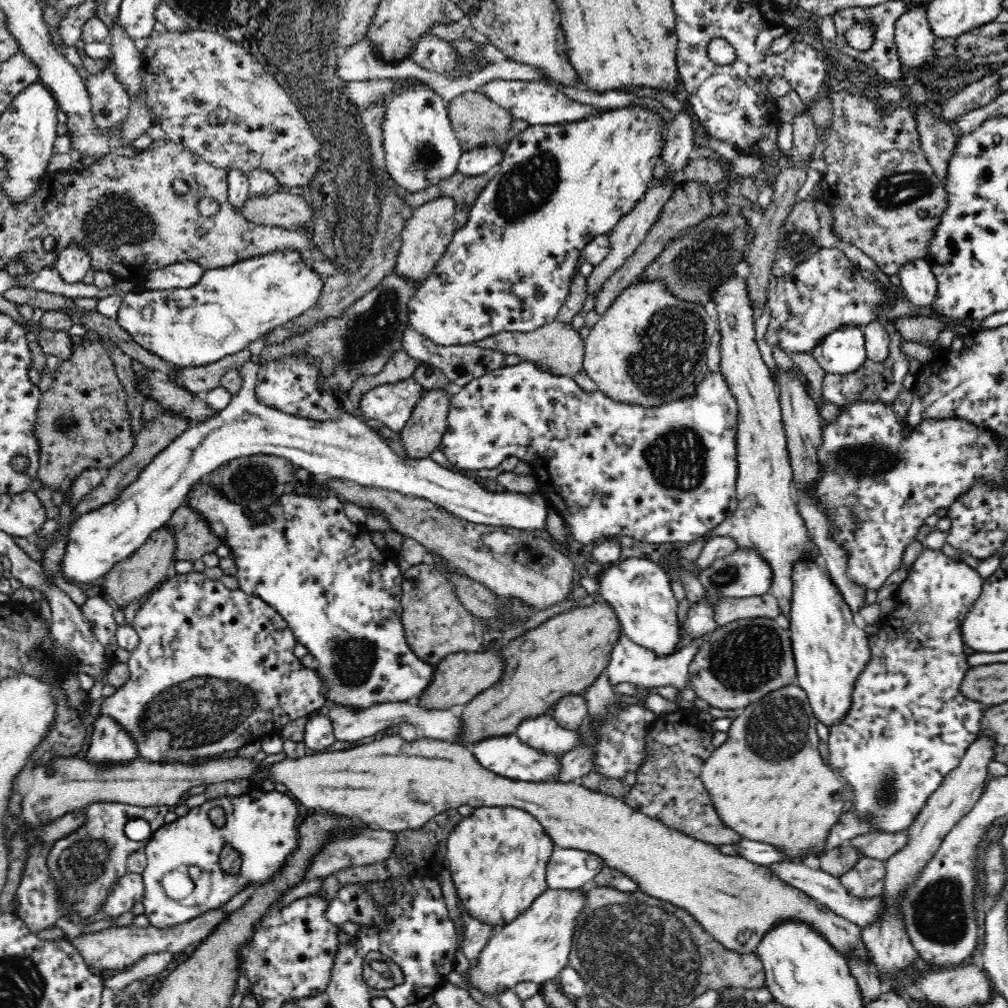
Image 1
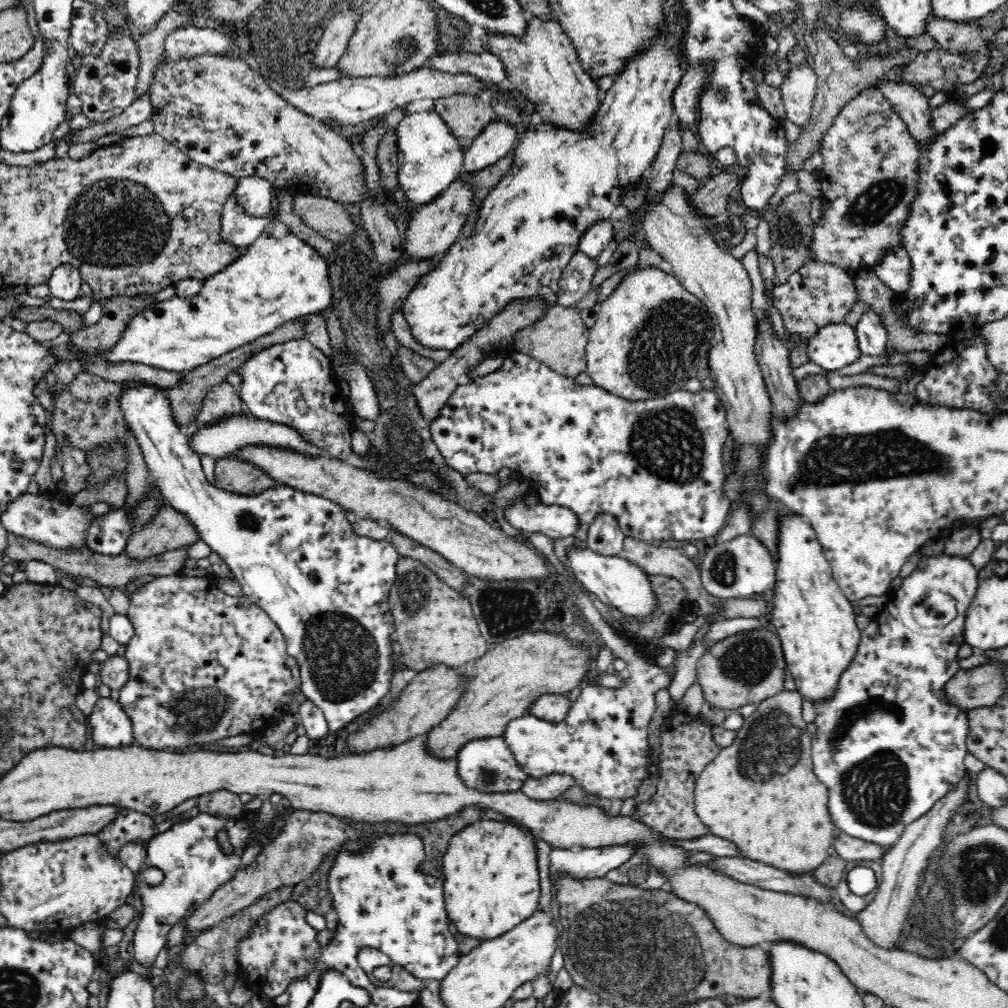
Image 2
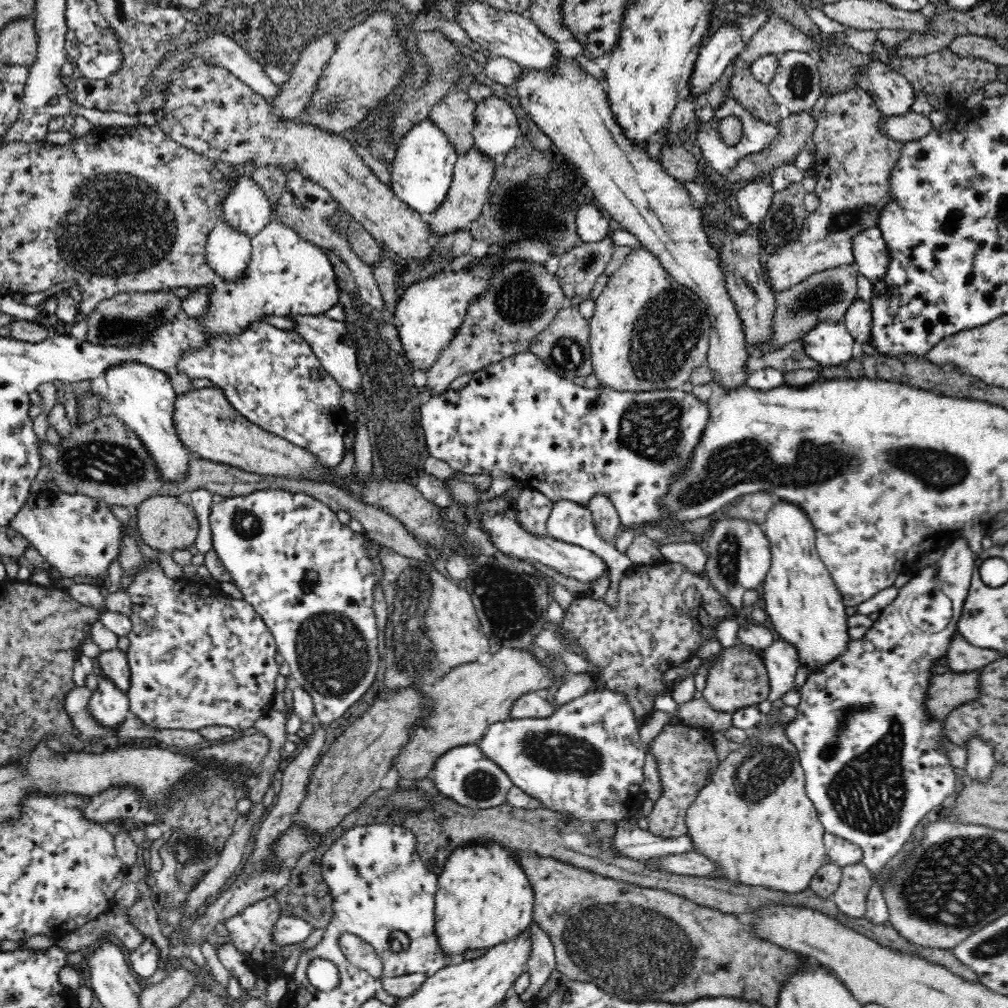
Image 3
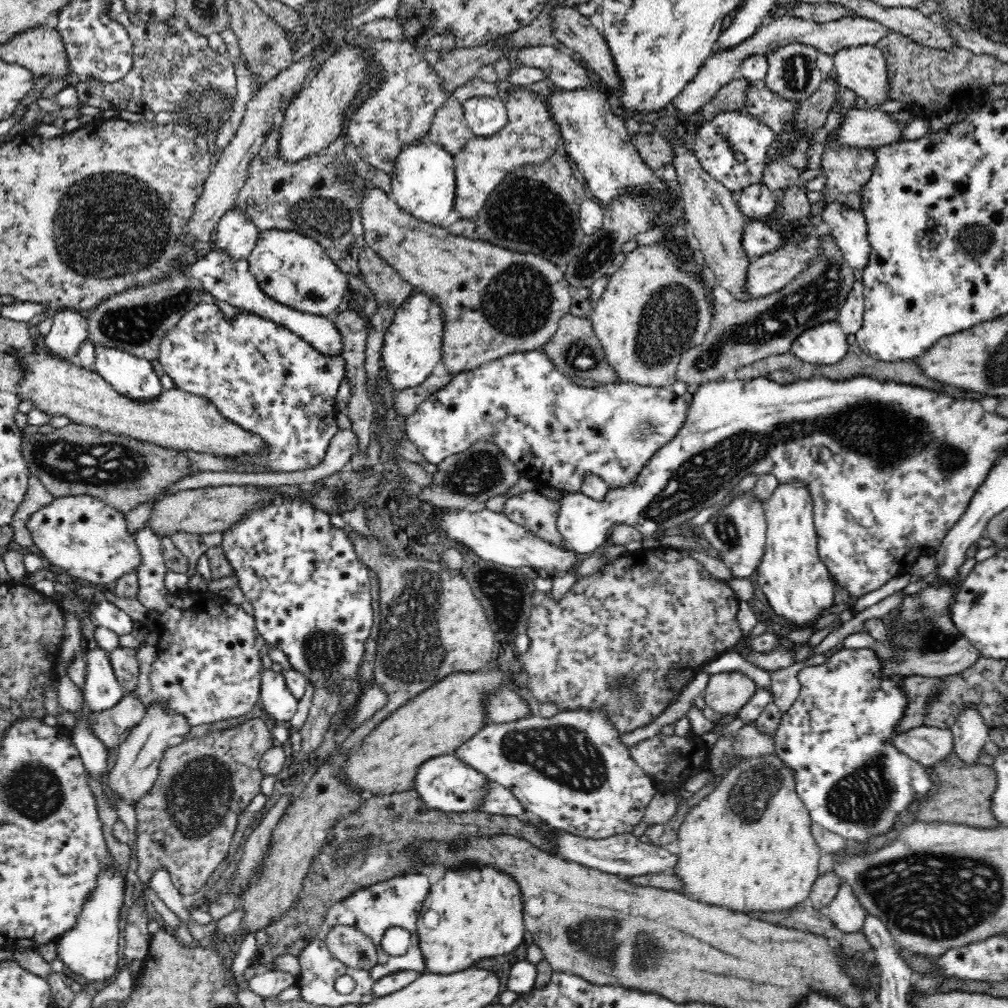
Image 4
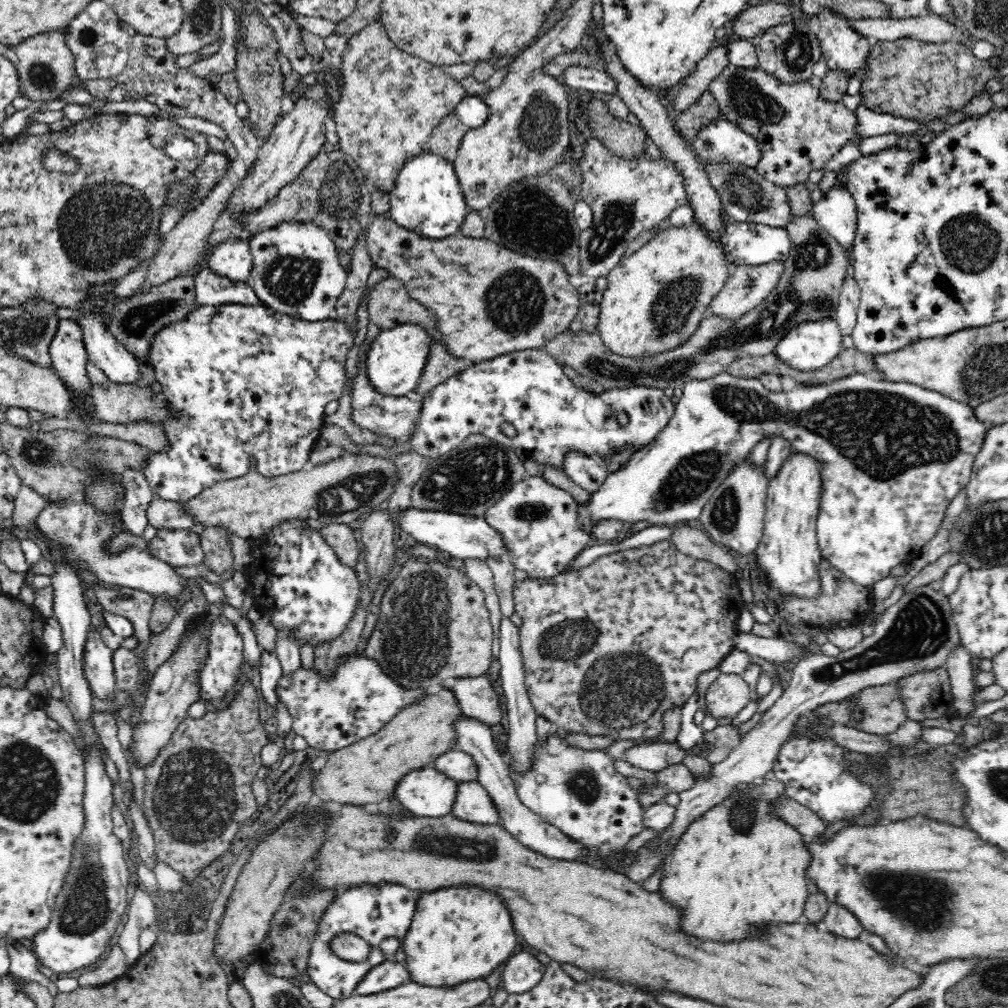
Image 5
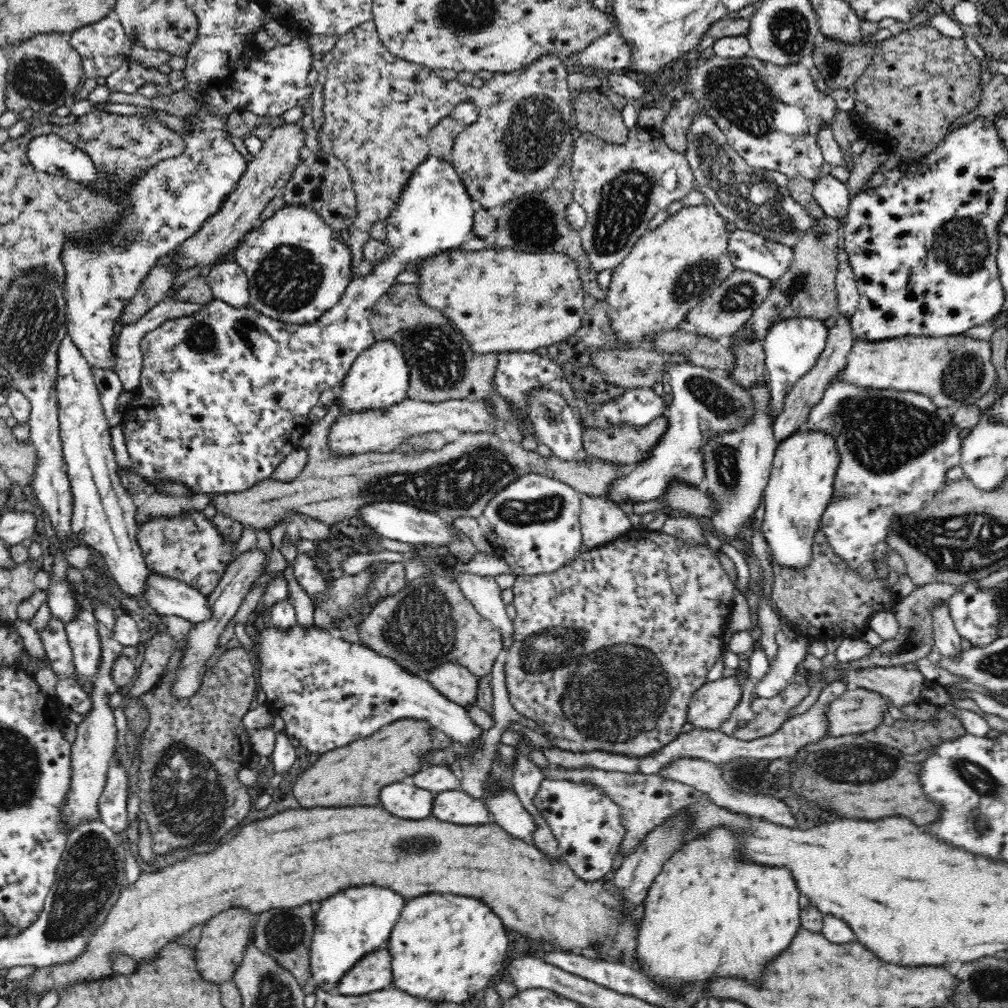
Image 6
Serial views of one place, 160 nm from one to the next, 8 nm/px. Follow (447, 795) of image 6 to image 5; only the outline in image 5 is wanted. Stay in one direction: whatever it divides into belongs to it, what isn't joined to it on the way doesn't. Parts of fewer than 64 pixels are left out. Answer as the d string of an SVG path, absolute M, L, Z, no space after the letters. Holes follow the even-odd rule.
M477 780L457 784L450 813L460 820L483 825L496 823L499 820L493 800Z

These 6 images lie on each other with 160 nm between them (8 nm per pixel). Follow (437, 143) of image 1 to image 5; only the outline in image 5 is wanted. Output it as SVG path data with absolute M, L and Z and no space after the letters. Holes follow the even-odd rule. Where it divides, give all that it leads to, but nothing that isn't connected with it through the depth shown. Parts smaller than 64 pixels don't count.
M430 152L414 156L400 170L389 197L388 213L398 226L426 239L443 240L460 236L468 205L452 162L442 156Z

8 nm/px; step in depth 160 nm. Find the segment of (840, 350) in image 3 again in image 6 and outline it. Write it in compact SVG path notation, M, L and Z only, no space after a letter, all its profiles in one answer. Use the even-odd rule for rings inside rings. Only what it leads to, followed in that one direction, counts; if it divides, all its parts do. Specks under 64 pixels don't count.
M804 316L779 318L768 328L763 338L767 384L770 387L770 417L776 418L782 412L784 398L788 391L816 364L825 349L829 328L821 320Z

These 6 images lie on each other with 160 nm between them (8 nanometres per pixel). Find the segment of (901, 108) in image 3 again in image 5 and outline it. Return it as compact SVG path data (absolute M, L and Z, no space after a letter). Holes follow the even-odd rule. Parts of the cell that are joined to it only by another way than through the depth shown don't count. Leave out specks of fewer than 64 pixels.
M817 12L820 32L817 35L829 70L842 69L854 76L860 66L868 64L873 42L862 36L842 14Z

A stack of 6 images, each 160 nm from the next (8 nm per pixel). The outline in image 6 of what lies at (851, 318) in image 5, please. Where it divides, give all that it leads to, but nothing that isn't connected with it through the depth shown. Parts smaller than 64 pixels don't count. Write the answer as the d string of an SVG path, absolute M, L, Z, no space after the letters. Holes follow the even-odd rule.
M837 248L837 259L837 284L835 289L838 308L836 313L850 319L856 312L859 301L856 277L854 271L852 271L852 265L850 265L846 250Z

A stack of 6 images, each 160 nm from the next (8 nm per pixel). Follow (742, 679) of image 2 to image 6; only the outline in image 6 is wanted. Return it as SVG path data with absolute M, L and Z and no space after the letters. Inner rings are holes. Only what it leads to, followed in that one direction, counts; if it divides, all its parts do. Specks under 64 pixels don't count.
M733 672L725 673L722 679L708 681L692 695L687 722L696 729L718 731L730 718L741 698L742 684Z

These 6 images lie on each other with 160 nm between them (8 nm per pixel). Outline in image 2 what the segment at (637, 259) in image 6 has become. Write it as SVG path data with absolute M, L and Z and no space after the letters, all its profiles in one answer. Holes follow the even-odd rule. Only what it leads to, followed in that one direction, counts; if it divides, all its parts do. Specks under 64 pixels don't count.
M652 266L637 268L624 276L616 289L597 306L597 320L589 328L585 346L585 372L597 387L628 400L663 397L682 390L686 381L696 378L702 366L709 368L707 352L712 346L712 339L713 329L709 313L697 296L688 292L668 270Z

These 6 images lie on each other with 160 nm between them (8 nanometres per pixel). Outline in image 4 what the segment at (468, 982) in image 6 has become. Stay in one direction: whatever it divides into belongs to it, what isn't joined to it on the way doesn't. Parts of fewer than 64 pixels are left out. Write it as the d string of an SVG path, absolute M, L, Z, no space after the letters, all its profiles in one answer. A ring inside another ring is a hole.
M495 866L448 870L444 878L438 880L438 884L431 886L417 924L420 952L428 973L452 974L464 968L475 967L484 958L509 958L510 953L524 942L526 927L523 919L523 898L520 896L518 884L507 872L498 870Z

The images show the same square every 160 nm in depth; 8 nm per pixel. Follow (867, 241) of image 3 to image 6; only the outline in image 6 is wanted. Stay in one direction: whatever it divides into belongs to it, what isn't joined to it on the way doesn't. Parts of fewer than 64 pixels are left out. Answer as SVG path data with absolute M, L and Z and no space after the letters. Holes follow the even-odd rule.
M826 174L814 182L813 197L826 217L838 219L843 226L851 203L845 182L840 182L832 174Z

